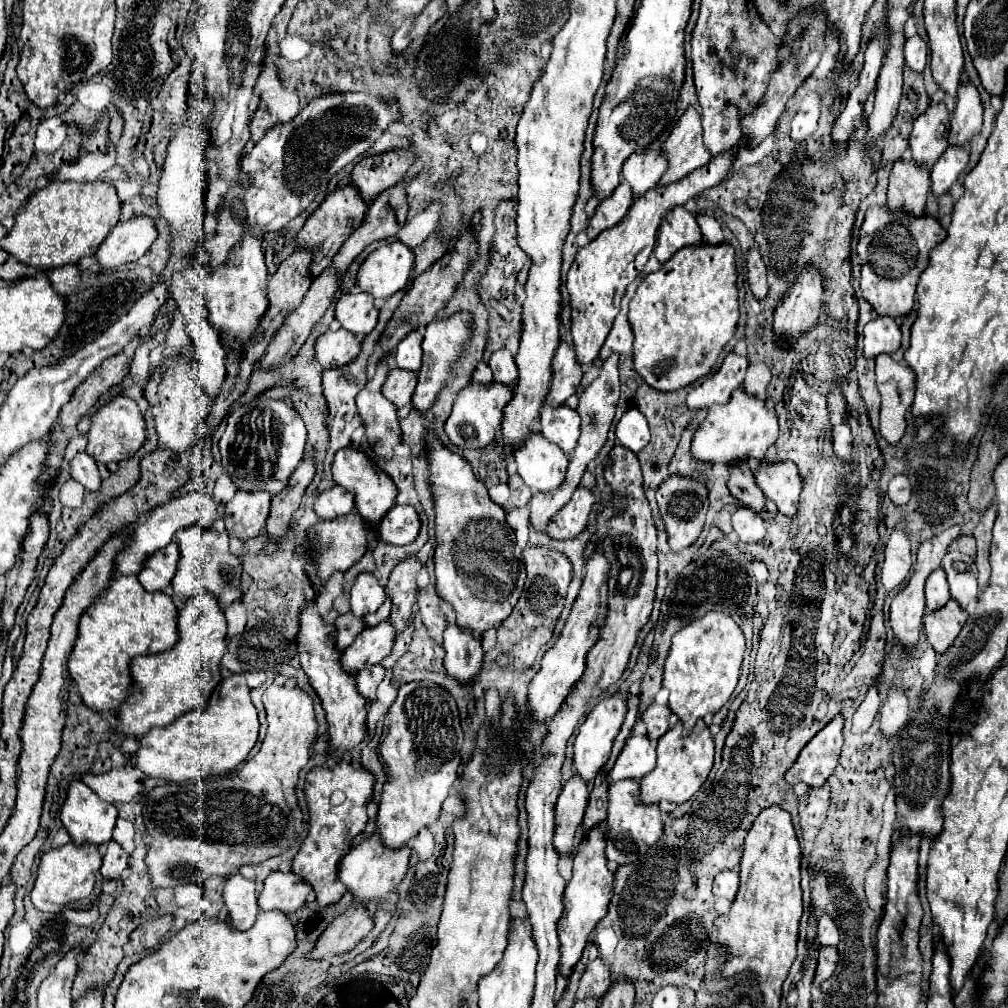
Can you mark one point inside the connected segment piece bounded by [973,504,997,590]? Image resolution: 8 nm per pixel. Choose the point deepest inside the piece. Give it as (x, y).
(982, 532)

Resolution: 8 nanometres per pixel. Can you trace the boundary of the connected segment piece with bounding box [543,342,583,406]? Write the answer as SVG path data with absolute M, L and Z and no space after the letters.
M559 344L555 358L551 362L551 372L551 388L545 396L543 406L561 406L571 394L577 392L577 386L583 376L583 368L575 360L575 348L571 348L571 344Z

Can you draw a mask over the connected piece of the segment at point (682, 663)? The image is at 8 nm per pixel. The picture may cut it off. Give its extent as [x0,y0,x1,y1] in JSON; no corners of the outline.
[663,612,745,736]

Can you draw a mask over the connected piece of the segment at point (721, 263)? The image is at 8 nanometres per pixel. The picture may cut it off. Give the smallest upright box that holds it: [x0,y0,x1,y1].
[629,244,739,392]

